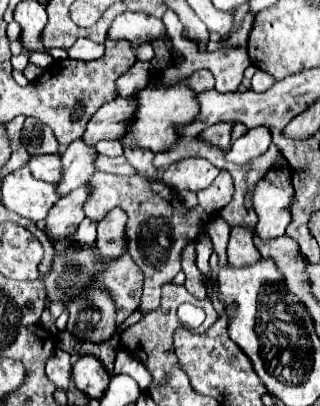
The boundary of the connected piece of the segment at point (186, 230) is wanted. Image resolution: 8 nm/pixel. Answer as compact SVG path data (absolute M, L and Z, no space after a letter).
M221 170L209 188L199 190L199 206L193 210L187 210L181 204L177 192L167 188L167 184L147 180L141 176L115 176L107 172L95 172L89 178L87 186L91 186L91 198L87 198L87 202L83 204L83 212L87 218L99 222L115 206L123 208L129 216L127 220L129 254L145 274L145 286L141 298L143 312L159 308L161 286L165 282L171 282L181 272L181 250L189 240L197 240L197 236L209 224L211 216L217 210L225 208L235 192L233 178L231 174L227 174L227 170Z

